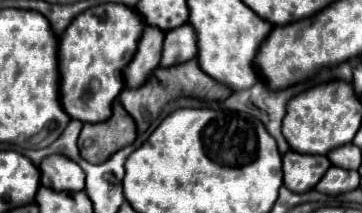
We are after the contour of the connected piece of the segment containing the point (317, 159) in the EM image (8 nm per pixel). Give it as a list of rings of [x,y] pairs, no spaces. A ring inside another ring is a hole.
[[[290,150],[284,154],[284,186],[292,192],[312,190],[328,168],[330,162],[326,156],[310,156]]]

